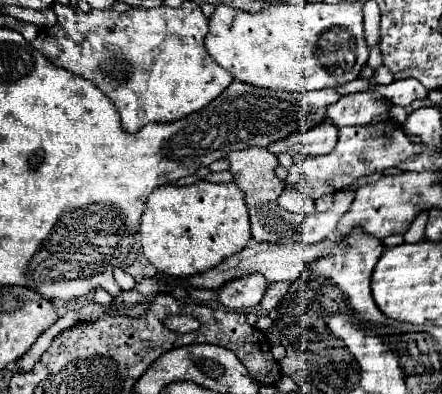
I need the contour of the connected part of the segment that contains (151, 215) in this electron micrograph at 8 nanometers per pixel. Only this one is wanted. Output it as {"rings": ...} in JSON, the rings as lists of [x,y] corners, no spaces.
{"rings":[[[198,181],[186,187],[158,187],[152,191],[140,219],[140,243],[146,259],[158,271],[174,277],[190,277],[210,271],[216,263],[240,253],[250,239],[252,231],[246,195],[234,181]]]}

